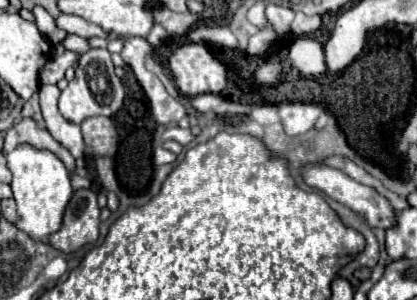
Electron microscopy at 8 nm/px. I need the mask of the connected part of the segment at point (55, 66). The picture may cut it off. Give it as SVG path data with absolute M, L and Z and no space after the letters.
M68 50L66 54L62 54L62 56L50 58L50 60L46 62L46 66L42 68L40 76L38 76L40 86L44 86L44 84L56 84L58 80L62 80L66 68L68 68L68 66L74 66L74 60L76 60L76 54L70 52L70 50Z

